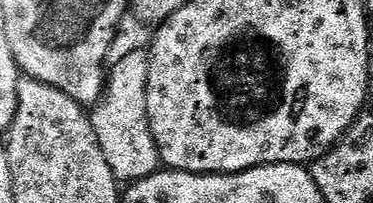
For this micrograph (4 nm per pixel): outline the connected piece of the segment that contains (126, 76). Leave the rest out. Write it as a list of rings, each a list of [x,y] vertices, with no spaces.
[[[141,48],[125,55],[121,63],[110,66],[105,77],[103,96],[99,98],[90,114],[97,143],[101,151],[105,151],[105,163],[109,163],[116,181],[120,183],[137,182],[142,177],[160,172],[161,169],[157,143],[151,134],[147,114],[150,62],[150,52],[146,48]]]

